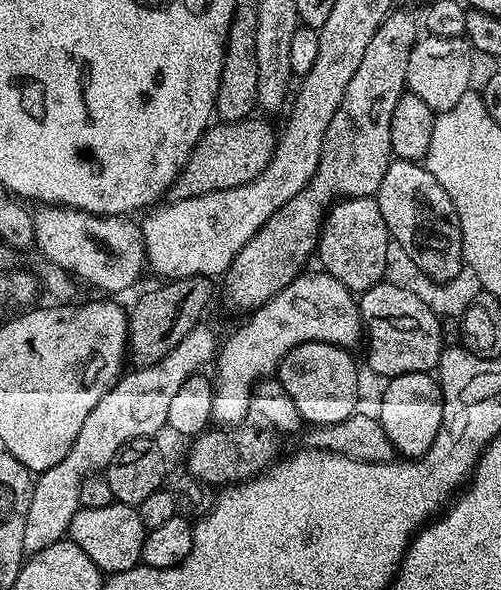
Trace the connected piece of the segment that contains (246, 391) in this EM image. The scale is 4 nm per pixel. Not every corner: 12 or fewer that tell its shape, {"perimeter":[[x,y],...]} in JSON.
{"perimeter":[[299,273],[216,354],[214,421],[241,425],[254,386],[305,341],[353,350],[358,302]]}

